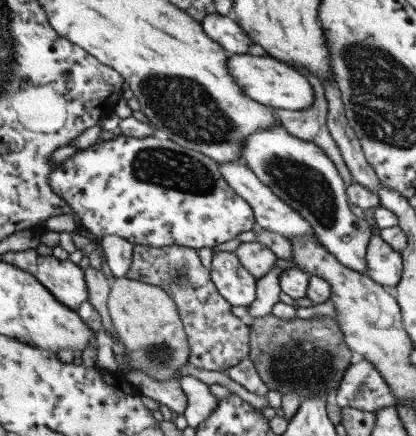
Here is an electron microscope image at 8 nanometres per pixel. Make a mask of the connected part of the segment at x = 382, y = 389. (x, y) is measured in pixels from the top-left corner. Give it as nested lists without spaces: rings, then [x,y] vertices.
[[[363,358],[347,367],[334,393],[335,402],[340,409],[348,407],[375,412],[377,409],[396,406],[389,386],[375,367]]]

